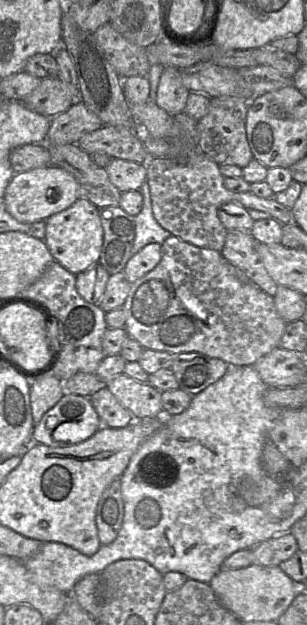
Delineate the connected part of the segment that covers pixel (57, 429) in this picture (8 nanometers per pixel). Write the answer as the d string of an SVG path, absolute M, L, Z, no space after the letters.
M65 393L32 432L32 443L68 447L92 437L102 427L89 397Z

